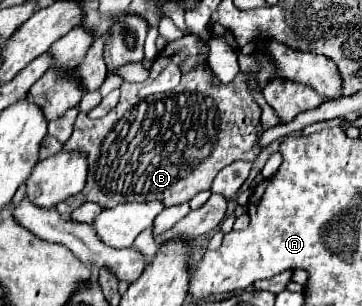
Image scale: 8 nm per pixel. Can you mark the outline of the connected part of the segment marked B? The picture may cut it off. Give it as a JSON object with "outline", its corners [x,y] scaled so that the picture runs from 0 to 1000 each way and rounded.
{"outline":[[[536,225],[503,252],[497,284],[475,304],[387,324],[381,297],[387,271],[343,271],[331,284],[326,343],[282,389],[254,395],[238,369],[215,369],[204,435],[193,441],[188,467],[177,467],[177,487],[215,493],[243,520],[243,578],[232,618],[215,637],[155,670],[166,703],[193,703],[238,657],[271,663],[282,683],[304,683],[348,657],[403,663],[425,650],[436,650],[459,676],[497,670],[525,657],[541,631],[580,618],[591,578],[624,539],[657,520],[699,529],[713,513],[715,454],[724,441],[724,415],[713,412],[718,350],[702,337],[680,278],[680,245],[669,232],[635,278],[586,284],[575,271],[575,239],[564,225]]]}

